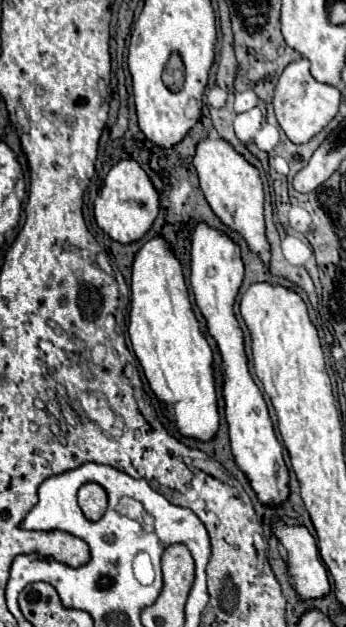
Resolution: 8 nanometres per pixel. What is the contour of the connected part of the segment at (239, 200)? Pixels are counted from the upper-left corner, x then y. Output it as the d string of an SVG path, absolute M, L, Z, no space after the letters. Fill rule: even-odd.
M208 138L198 144L194 166L200 176L200 188L216 214L216 218L230 226L230 230L238 232L248 248L260 256L266 268L270 268L270 242L266 238L266 224L264 224L264 190L260 174L254 166L250 166L244 156L234 152L234 148L222 138Z

